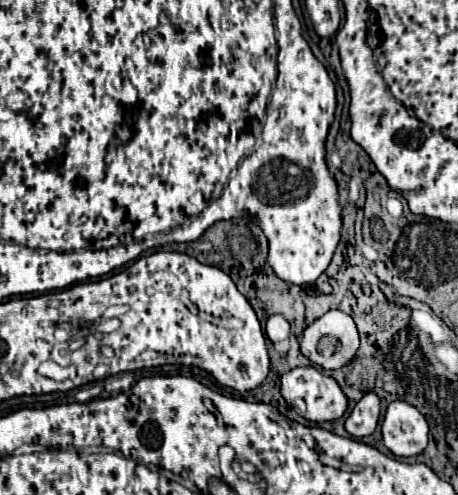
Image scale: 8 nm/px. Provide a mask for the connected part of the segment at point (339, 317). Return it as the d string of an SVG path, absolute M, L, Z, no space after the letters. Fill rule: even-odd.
M328 311L320 319L316 319L312 325L306 327L300 343L300 351L304 357L308 357L312 363L320 365L322 369L340 369L350 359L354 359L358 351L358 329L350 315L342 311ZM324 335L334 335L340 339L340 353L334 353L332 357L322 357L316 351L316 343Z

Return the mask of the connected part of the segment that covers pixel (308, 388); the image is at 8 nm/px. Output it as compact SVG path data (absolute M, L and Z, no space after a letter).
M296 367L296 369L290 369L288 373L284 373L280 377L280 393L290 407L294 407L304 419L314 421L314 423L336 421L344 415L344 411L348 407L348 399L342 393L340 385L332 377L320 373L316 367Z

